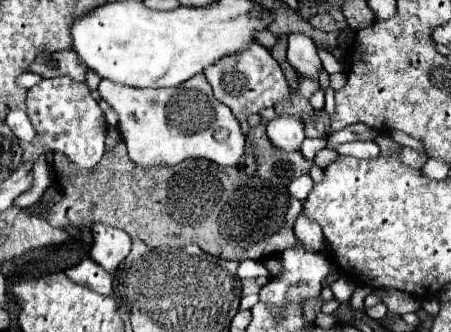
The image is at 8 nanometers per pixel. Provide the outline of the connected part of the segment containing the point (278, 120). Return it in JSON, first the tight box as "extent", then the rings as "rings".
{"extent":[267,115,305,151],"rings":[[[277,115],[273,121],[267,123],[267,137],[279,149],[299,151],[299,145],[305,139],[303,121],[291,115]]]}

